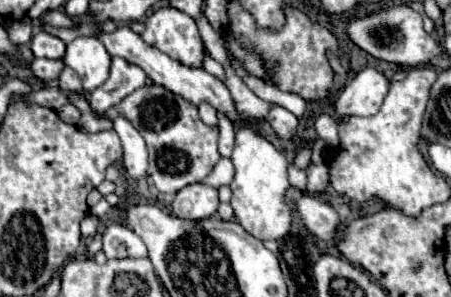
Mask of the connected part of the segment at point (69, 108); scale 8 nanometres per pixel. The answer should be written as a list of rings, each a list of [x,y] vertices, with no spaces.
[[[67,103],[67,105],[63,105],[61,109],[57,109],[57,115],[59,115],[65,123],[77,125],[77,121],[79,121],[79,117],[81,117],[81,111],[79,111],[75,105]]]

